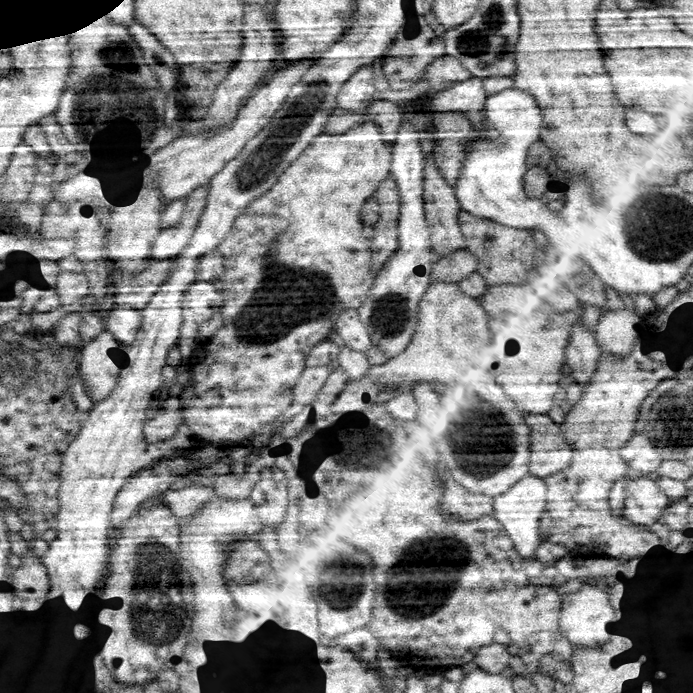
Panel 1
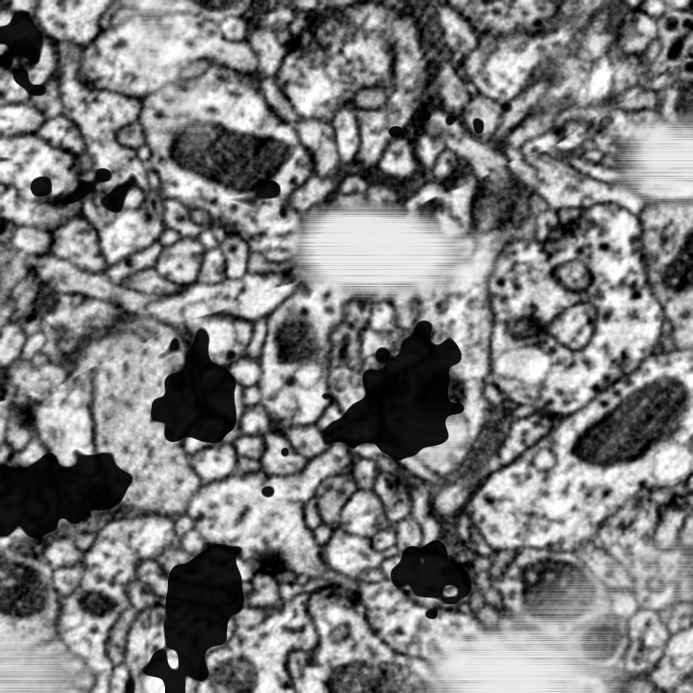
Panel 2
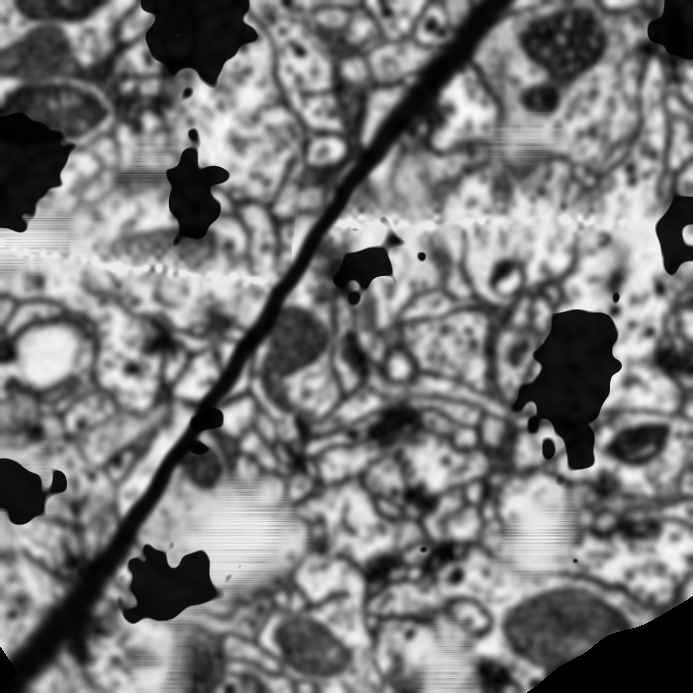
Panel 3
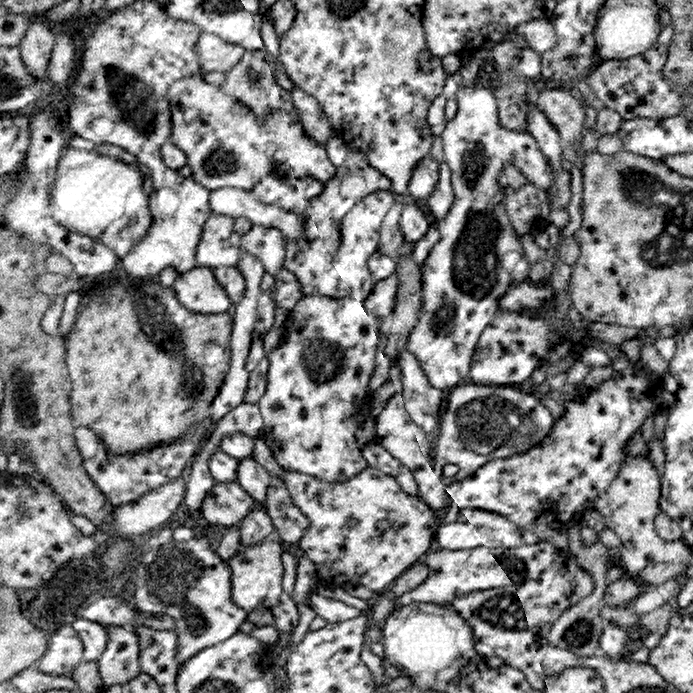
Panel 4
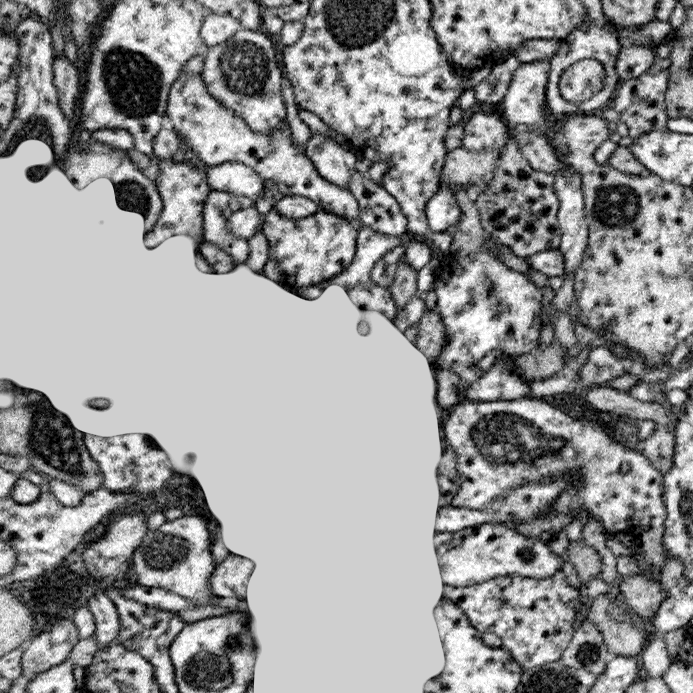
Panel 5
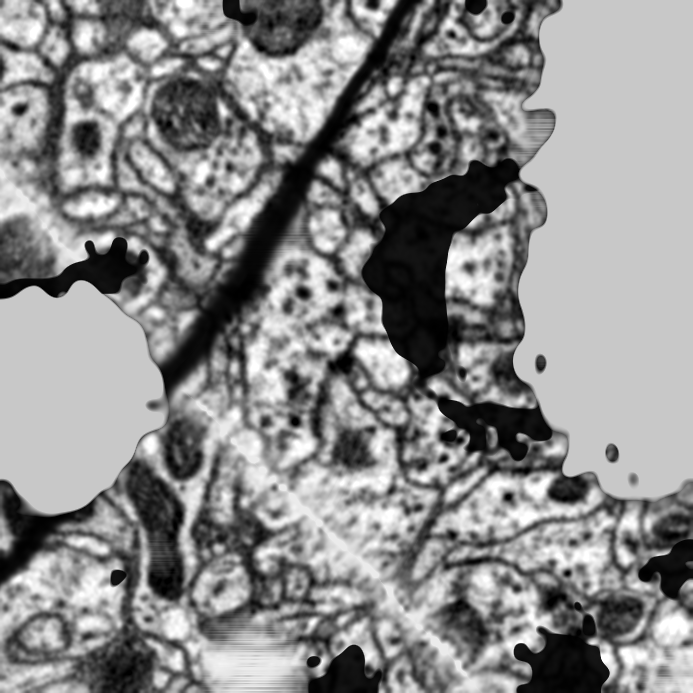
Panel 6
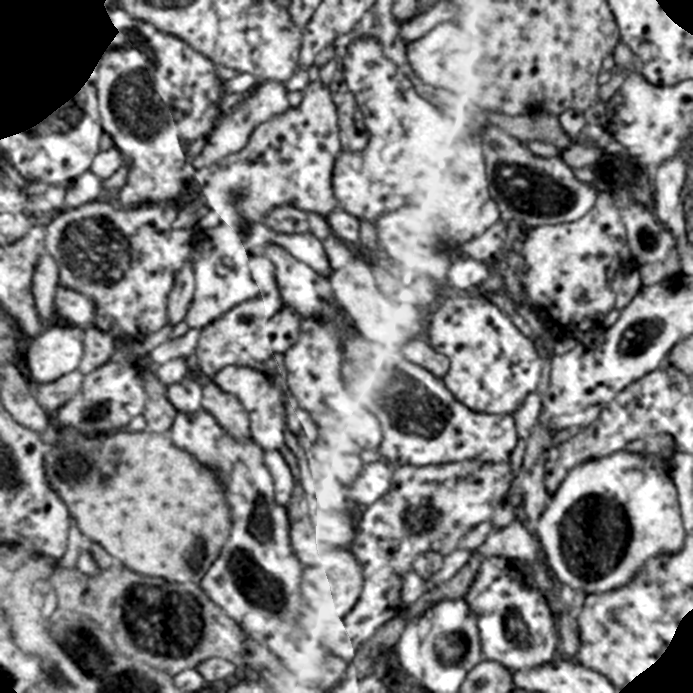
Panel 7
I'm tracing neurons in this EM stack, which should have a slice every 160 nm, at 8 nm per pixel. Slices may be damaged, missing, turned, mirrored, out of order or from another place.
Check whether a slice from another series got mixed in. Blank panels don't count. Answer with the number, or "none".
1

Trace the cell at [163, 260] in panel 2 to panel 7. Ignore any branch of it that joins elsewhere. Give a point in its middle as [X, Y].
[255, 576]

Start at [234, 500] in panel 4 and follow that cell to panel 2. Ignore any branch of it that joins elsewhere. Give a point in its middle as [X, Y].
[221, 461]

